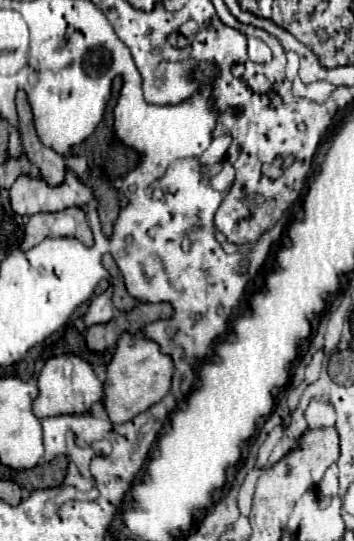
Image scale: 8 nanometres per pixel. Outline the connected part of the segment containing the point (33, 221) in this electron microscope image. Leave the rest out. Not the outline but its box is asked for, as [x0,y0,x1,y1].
[20,208,94,250]

